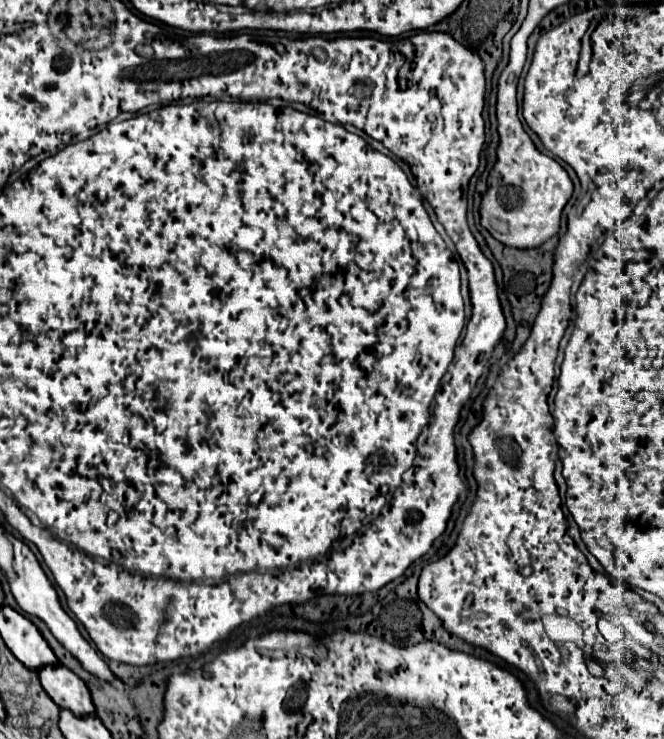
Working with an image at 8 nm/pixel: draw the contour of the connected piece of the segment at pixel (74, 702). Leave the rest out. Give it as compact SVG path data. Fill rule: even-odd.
M54 665L54 667L40 669L38 675L44 691L62 709L68 709L78 717L96 715L96 707L86 683L80 677L76 677L70 669L66 669L64 665Z

